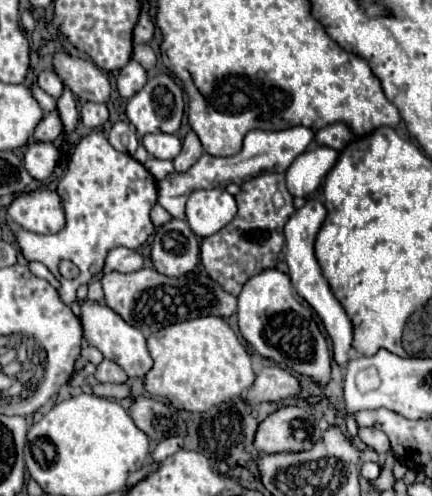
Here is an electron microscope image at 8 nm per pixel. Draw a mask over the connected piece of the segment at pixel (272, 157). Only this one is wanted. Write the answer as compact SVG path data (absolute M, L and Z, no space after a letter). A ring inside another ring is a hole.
M295 126L289 130L279 132L265 132L265 130L251 130L245 136L243 150L235 156L211 156L203 154L187 172L173 172L167 180L157 180L157 204L161 204L173 218L185 218L185 204L187 198L195 190L203 188L225 188L227 184L243 184L251 176L259 176L263 172L285 172L289 164L303 154L309 144L313 142L313 130L305 126Z

